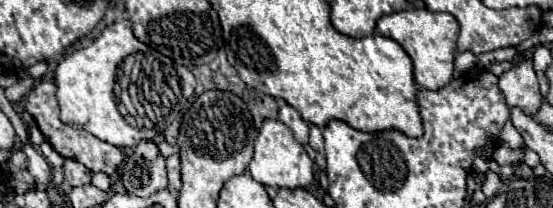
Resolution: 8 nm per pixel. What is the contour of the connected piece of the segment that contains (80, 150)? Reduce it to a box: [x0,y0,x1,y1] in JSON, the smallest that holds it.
[24,82,122,176]

